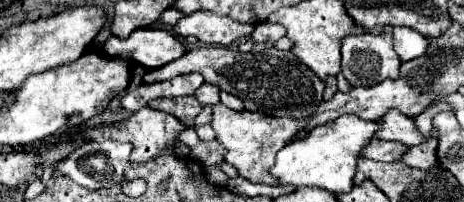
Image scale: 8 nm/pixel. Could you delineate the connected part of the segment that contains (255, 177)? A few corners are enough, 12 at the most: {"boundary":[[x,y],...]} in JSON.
{"boundary":[[211,105],[225,161],[253,183],[277,185],[275,155],[307,119]]}

